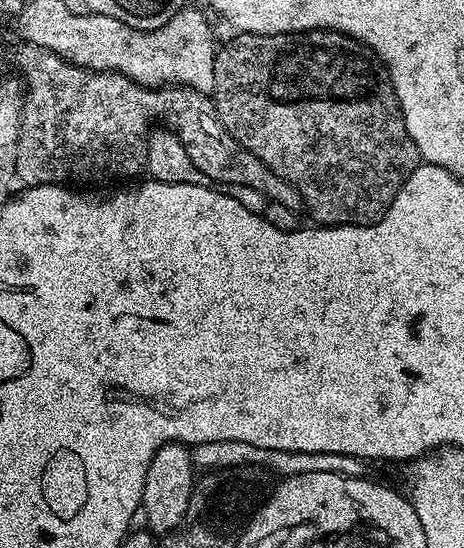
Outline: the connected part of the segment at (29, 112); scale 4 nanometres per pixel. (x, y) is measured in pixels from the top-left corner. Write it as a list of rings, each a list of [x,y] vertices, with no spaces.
[[[27,44],[21,47],[16,58],[20,61],[24,111],[20,117],[20,151],[16,177],[21,183],[24,181],[25,187],[92,184],[88,182],[100,182],[103,178],[128,178],[131,174],[141,173],[144,170],[146,135],[153,125],[151,122],[157,118],[160,121],[157,123],[174,128],[178,140],[182,140],[186,152],[190,152],[190,160],[194,160],[194,164],[198,164],[198,168],[202,168],[202,172],[210,176],[213,184],[221,187],[254,188],[257,192],[262,192],[262,196],[269,202],[277,202],[297,212],[304,210],[304,201],[298,188],[294,188],[294,184],[282,180],[282,176],[262,164],[258,156],[254,156],[249,150],[243,150],[238,140],[234,140],[234,136],[226,132],[209,95],[190,90],[186,86],[145,88],[126,76],[113,74],[110,70],[87,70],[76,66],[46,48]]]

